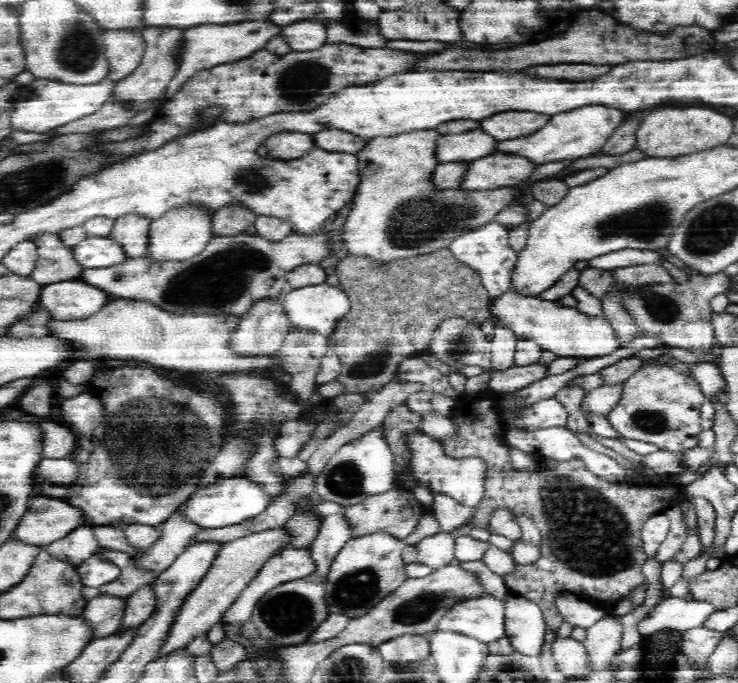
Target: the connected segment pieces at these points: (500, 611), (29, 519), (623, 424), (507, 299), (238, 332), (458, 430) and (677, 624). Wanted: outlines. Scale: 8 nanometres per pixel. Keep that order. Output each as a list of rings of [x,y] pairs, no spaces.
[[[492,595],[474,596],[454,604],[436,624],[434,631],[456,631],[490,643],[505,638],[505,604]]]
[[[37,493],[30,500],[26,514],[15,526],[12,538],[45,548],[50,542],[64,538],[84,524],[86,518],[82,507],[74,506],[64,498],[52,498]]]
[[[662,354],[644,363],[624,383],[621,401],[608,414],[611,425],[621,436],[649,442],[670,452],[684,452],[699,446],[700,407],[705,397],[688,363]]]
[[[508,288],[496,302],[490,302],[489,313],[506,321],[518,339],[532,339],[542,350],[560,356],[598,357],[612,354],[620,348],[620,337],[605,315],[588,316],[574,307],[560,306],[557,301],[536,297],[524,297]]]
[[[277,297],[262,298],[254,302],[254,306],[241,316],[235,329],[229,334],[232,342],[230,348],[236,356],[244,358],[262,358],[262,356],[274,356],[280,347],[291,326],[289,317],[286,315],[284,305],[277,301]]]
[[[480,392],[478,394],[472,394],[471,396],[460,396],[455,400],[455,402],[456,405],[450,414],[451,426],[455,426],[455,433],[451,437],[446,437],[441,440],[441,452],[443,452],[443,456],[455,459],[480,457],[483,460],[483,464],[485,464],[485,475],[483,476],[483,498],[480,500],[478,506],[476,506],[476,514],[474,514],[474,518],[470,518],[466,524],[471,523],[473,524],[473,527],[486,528],[490,514],[492,514],[496,508],[504,507],[512,511],[515,518],[521,518],[522,516],[529,518],[533,524],[538,526],[541,532],[541,541],[539,542],[540,558],[532,564],[516,565],[508,574],[502,576],[511,594],[524,596],[526,601],[530,600],[530,602],[534,602],[541,609],[544,623],[546,623],[547,628],[557,634],[563,623],[563,616],[558,614],[556,611],[555,603],[561,593],[568,593],[577,596],[578,598],[585,598],[586,600],[594,601],[603,607],[611,607],[615,603],[628,599],[628,596],[630,596],[630,593],[635,588],[644,584],[645,578],[642,574],[642,565],[647,561],[648,556],[646,556],[644,551],[644,542],[642,542],[641,539],[642,527],[644,526],[646,520],[648,520],[651,516],[666,513],[667,509],[670,509],[674,506],[674,504],[679,504],[681,502],[680,493],[682,490],[680,488],[677,488],[676,486],[670,487],[670,498],[666,498],[666,484],[659,486],[658,488],[634,488],[634,484],[631,484],[630,486],[624,486],[624,484],[612,484],[612,482],[606,482],[608,479],[600,478],[597,474],[588,470],[586,463],[584,463],[582,459],[566,460],[564,462],[559,462],[554,467],[536,471],[517,470],[516,467],[510,463],[510,448],[504,441],[504,428],[498,398],[496,396],[488,395],[485,392]]]
[[[668,596],[652,610],[649,616],[636,624],[636,631],[642,638],[665,629],[682,632],[703,626],[714,612],[717,612],[717,609],[710,605],[710,602],[685,600],[685,598],[674,600]]]

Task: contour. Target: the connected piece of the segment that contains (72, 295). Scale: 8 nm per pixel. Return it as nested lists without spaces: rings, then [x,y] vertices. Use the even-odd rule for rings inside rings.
[[[70,279],[43,285],[39,303],[51,314],[52,319],[84,319],[102,310],[112,299],[100,287],[90,286],[82,280]]]

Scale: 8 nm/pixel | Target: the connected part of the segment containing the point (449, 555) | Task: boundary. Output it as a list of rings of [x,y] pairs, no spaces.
[[[440,531],[432,536],[426,536],[415,544],[417,560],[427,564],[434,571],[450,565],[455,558],[455,539],[452,534]]]

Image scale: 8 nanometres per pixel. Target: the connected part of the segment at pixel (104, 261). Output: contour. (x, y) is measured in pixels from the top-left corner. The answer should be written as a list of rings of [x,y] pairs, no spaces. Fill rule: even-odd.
[[[87,236],[79,243],[72,255],[83,268],[106,269],[129,260],[125,246],[109,236]]]

